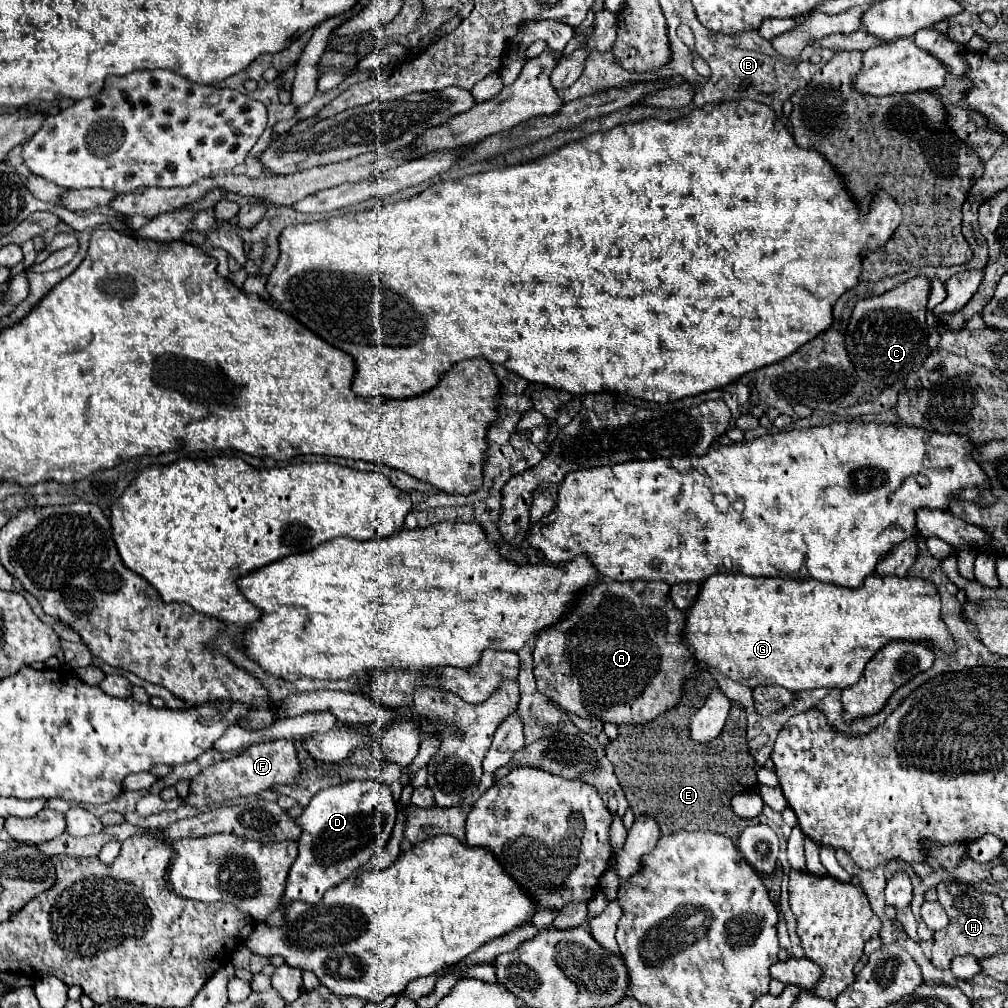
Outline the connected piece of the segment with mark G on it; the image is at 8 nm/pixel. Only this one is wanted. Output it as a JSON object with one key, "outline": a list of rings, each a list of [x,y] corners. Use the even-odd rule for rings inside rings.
{"outline":[[[710,575],[698,591],[696,601],[686,611],[684,643],[692,651],[696,663],[704,663],[732,681],[748,687],[780,685],[788,691],[814,687],[854,685],[864,665],[880,647],[894,639],[930,641],[942,651],[952,653],[952,637],[940,619],[940,597],[936,587],[926,579],[912,577],[880,577],[868,575],[858,589],[848,591],[832,583],[816,583],[816,579],[752,579],[746,575]]]}

